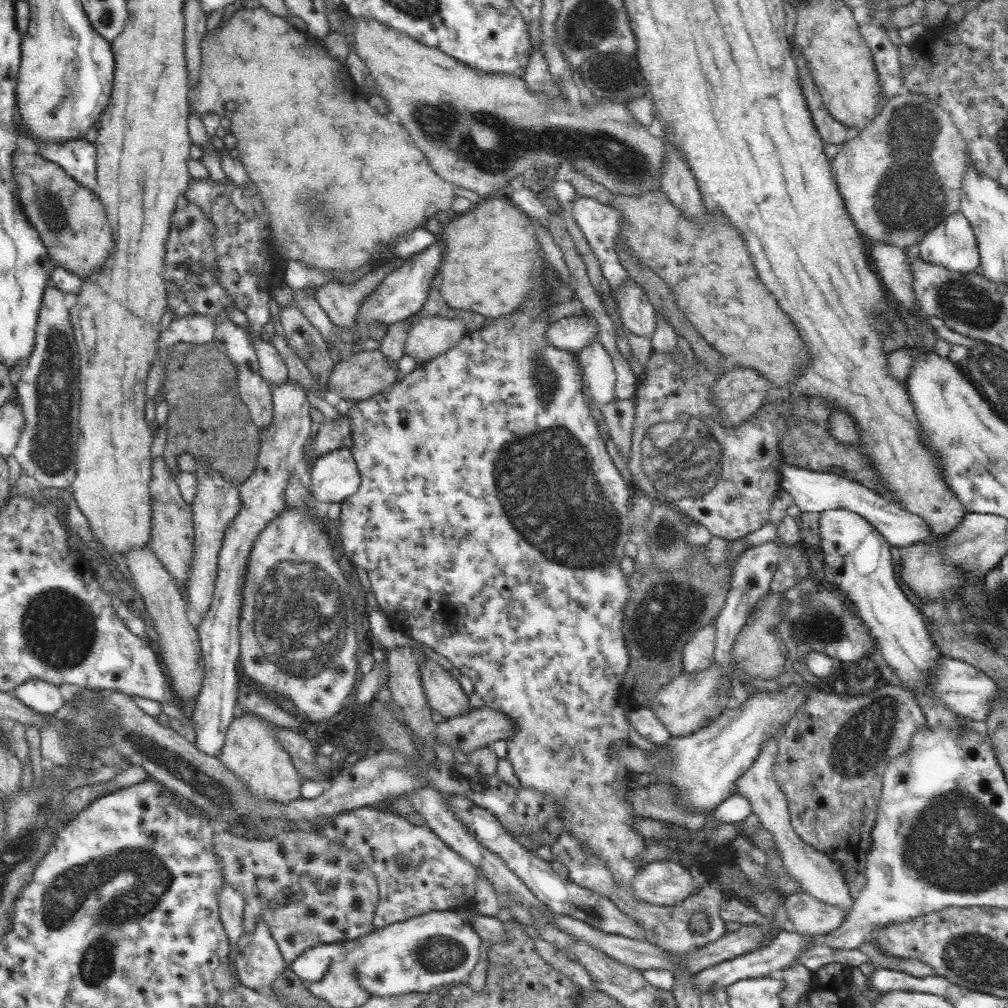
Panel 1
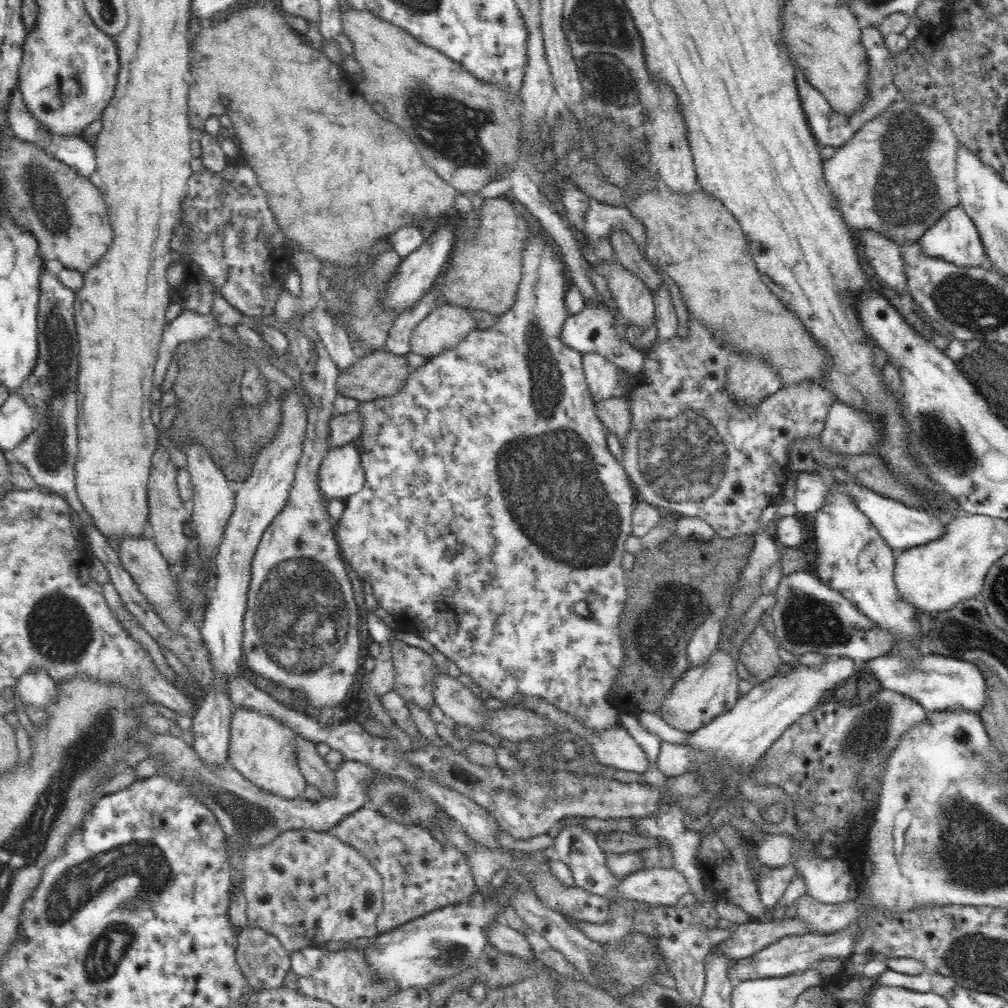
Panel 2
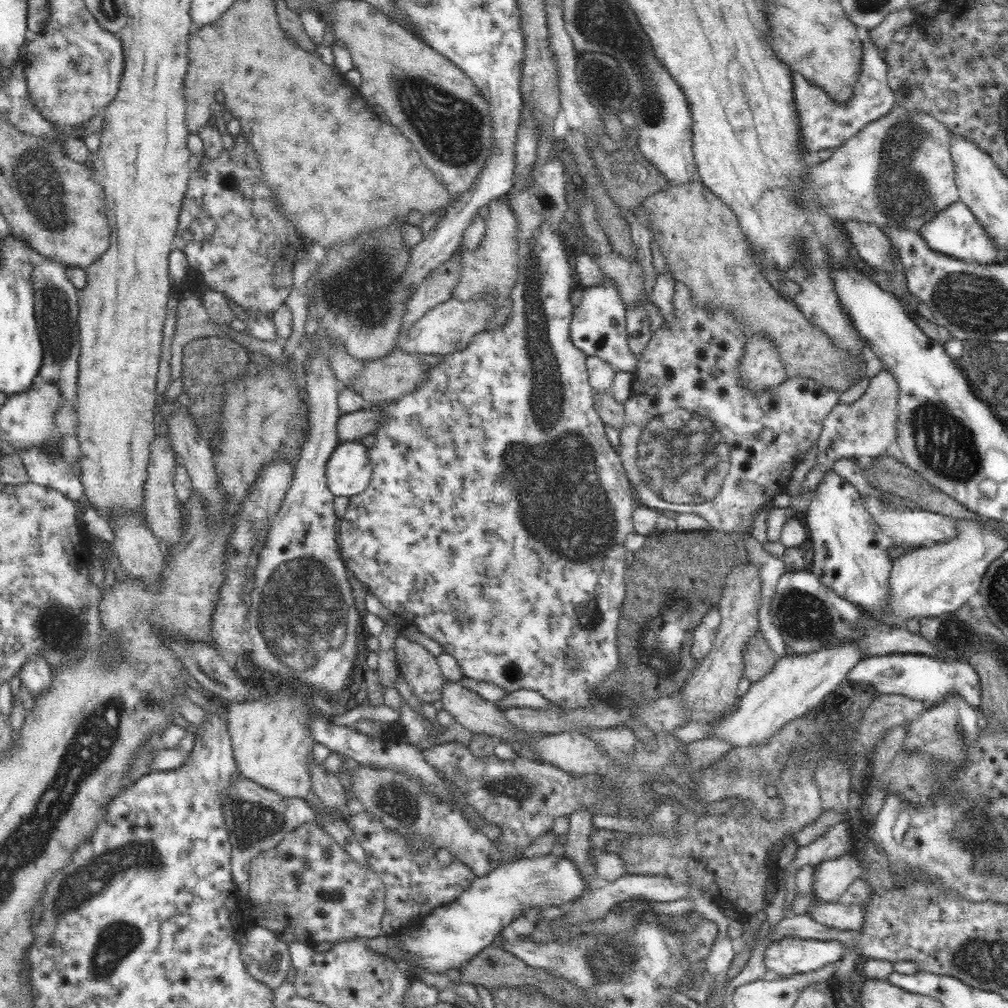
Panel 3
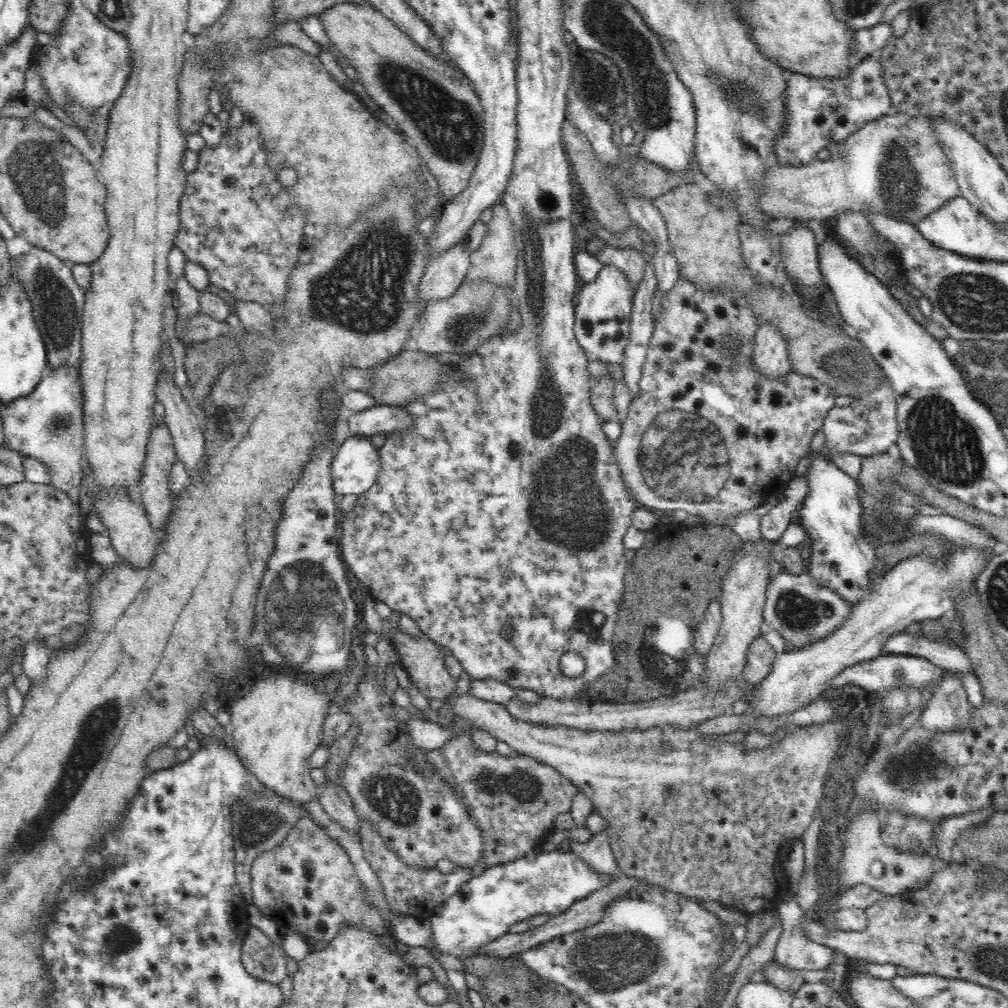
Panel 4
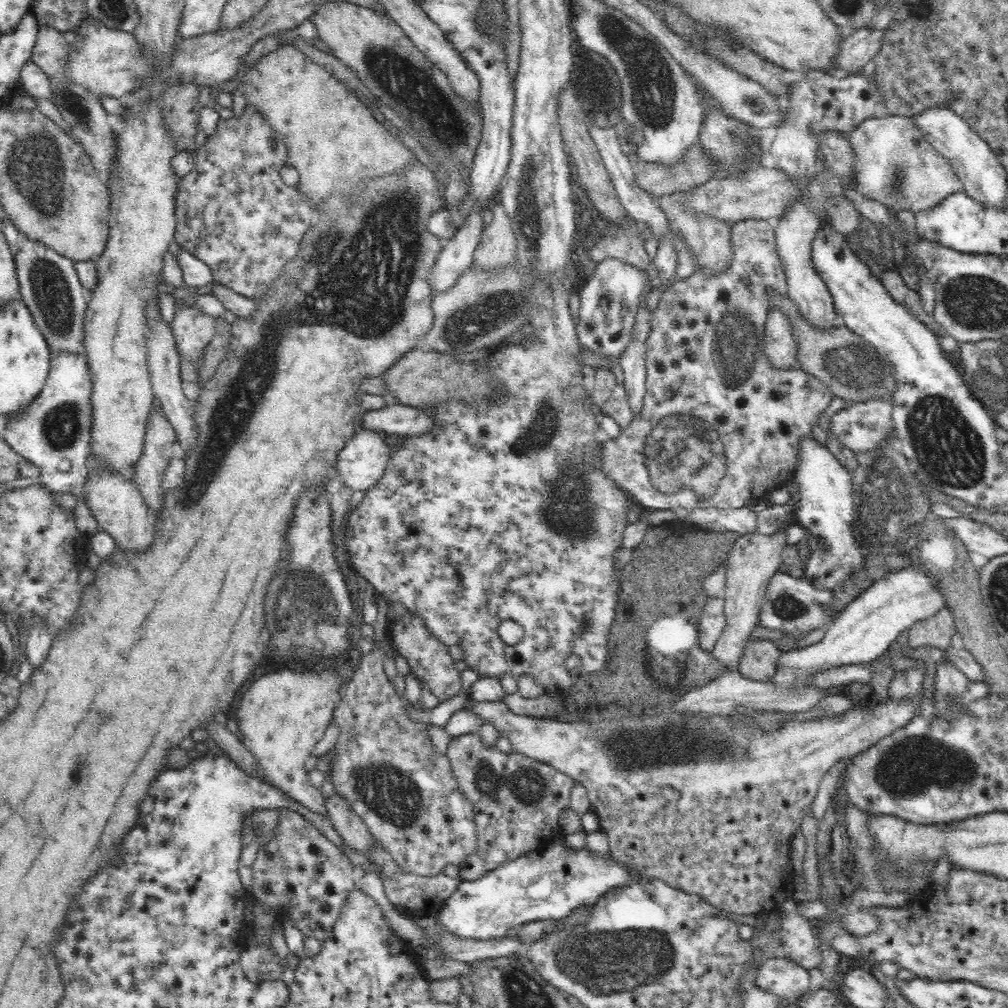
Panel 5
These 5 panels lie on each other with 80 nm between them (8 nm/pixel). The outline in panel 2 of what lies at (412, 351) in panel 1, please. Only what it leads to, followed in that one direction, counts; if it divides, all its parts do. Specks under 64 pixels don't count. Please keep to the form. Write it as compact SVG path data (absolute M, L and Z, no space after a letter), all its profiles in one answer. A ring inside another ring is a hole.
M446 301L445 305L434 307L412 331L410 337L410 351L426 358L435 357L445 350L454 348L476 329L474 317L470 315L471 309L467 306L456 306Z

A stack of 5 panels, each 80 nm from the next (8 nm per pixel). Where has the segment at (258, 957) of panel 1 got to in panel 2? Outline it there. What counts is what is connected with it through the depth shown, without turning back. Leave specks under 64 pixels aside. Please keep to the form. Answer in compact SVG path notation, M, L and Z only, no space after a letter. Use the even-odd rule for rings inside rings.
M248 926L237 934L237 941L237 963L241 966L242 974L248 984L253 986L254 991L273 989L283 984L288 971L291 969L291 955L288 954L277 936L266 932L259 926L256 928Z

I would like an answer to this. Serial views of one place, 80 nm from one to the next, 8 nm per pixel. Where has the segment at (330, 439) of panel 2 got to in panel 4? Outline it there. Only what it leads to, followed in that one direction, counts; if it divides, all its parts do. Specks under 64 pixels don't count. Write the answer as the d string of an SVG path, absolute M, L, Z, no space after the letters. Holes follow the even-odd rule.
M378 405L356 413L346 413L345 419L350 434L372 436L373 434L398 431L409 427L411 416L404 407Z

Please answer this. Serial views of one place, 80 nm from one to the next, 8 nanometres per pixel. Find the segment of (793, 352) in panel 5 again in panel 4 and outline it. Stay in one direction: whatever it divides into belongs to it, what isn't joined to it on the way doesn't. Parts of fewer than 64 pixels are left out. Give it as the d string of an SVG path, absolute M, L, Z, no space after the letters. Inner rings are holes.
M769 320L761 321L755 332L751 363L768 378L780 378L791 371L787 342Z

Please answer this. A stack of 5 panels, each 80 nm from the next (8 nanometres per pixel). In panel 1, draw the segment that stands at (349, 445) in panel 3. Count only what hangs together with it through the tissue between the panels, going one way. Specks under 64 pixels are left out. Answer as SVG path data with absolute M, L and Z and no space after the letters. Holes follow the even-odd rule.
M342 446L313 462L309 489L320 502L341 503L358 490L360 481L350 448Z

